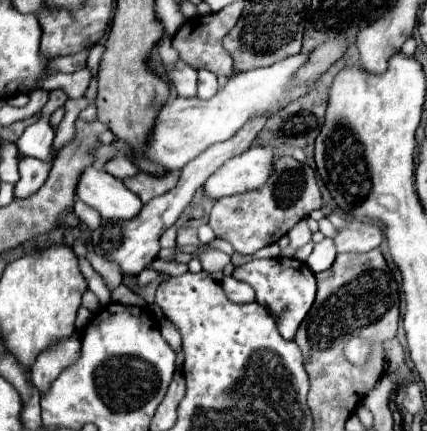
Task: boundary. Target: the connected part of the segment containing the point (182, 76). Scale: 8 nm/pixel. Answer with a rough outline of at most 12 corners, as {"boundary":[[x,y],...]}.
{"boundary":[[183,61],[171,71],[179,97],[197,95],[197,71]]}

